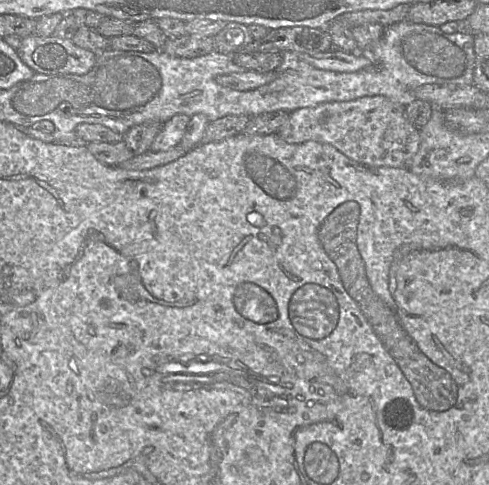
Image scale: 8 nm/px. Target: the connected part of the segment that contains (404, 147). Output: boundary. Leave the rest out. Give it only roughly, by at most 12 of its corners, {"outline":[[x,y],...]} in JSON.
{"outline":[[381,95],[299,108],[276,133],[408,169],[420,131]]}

